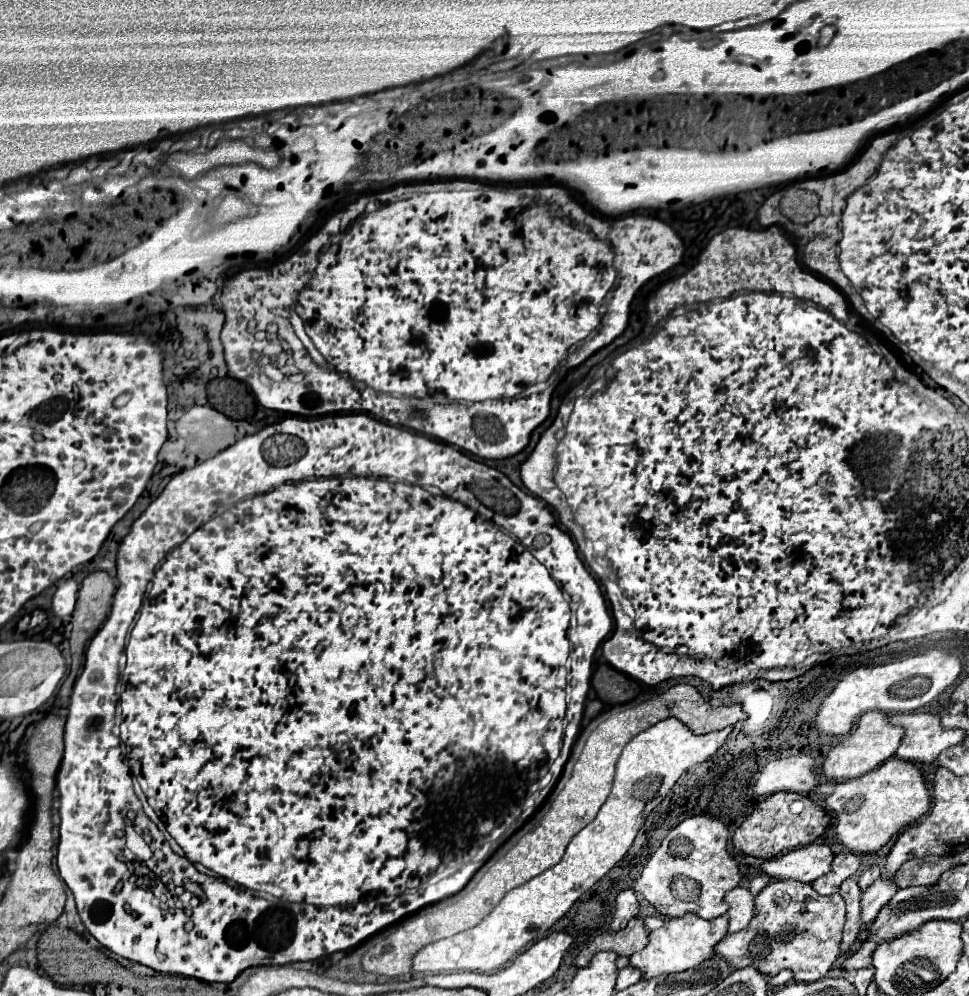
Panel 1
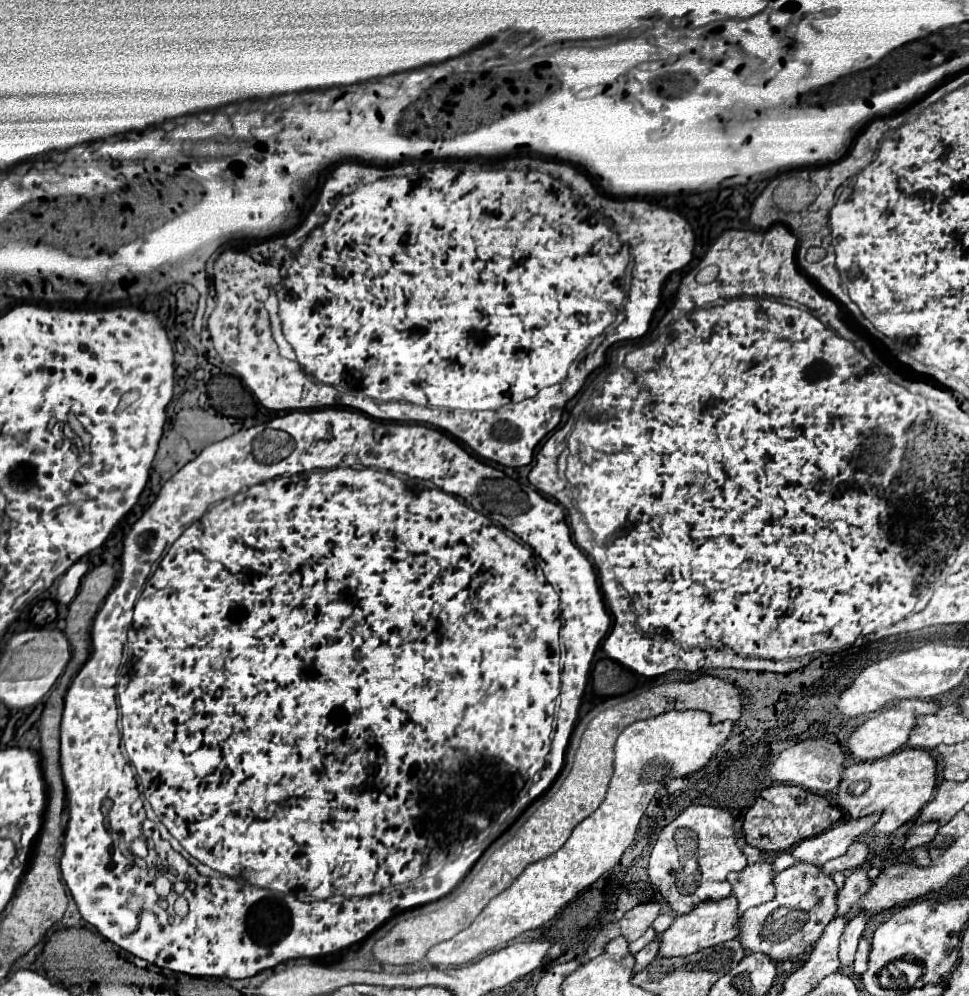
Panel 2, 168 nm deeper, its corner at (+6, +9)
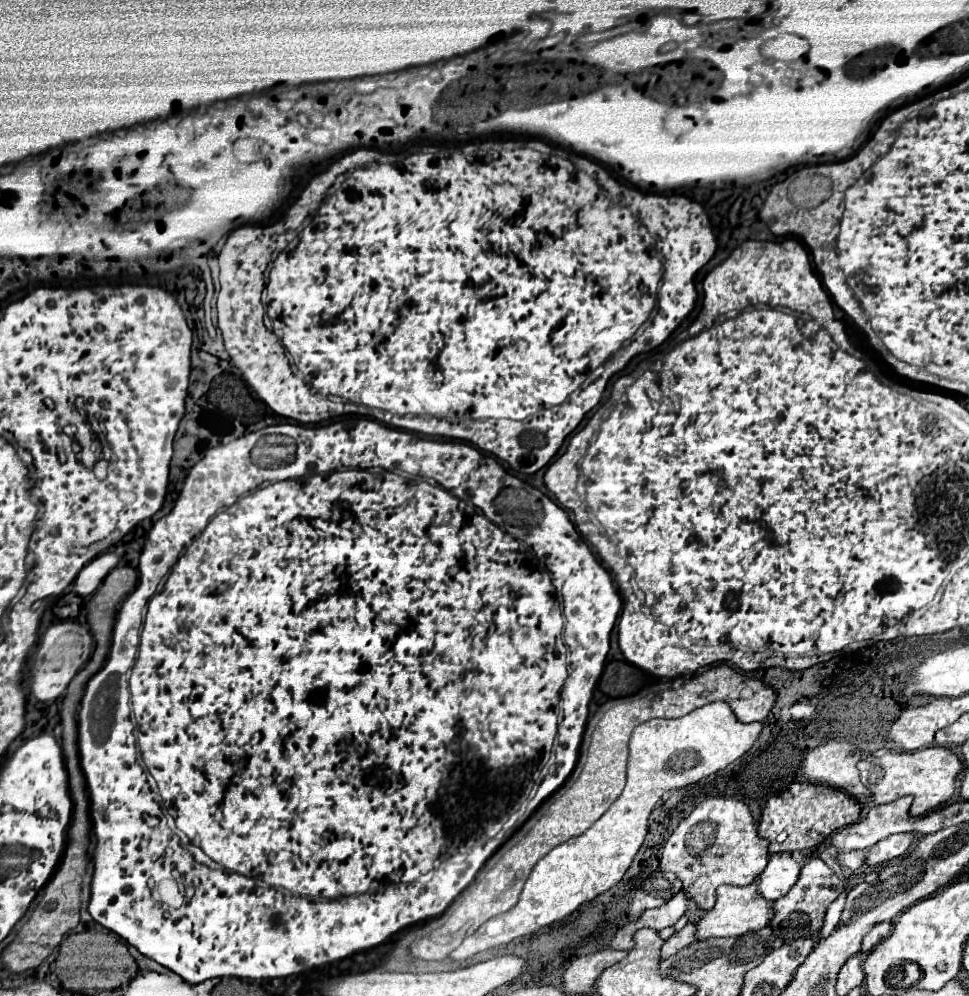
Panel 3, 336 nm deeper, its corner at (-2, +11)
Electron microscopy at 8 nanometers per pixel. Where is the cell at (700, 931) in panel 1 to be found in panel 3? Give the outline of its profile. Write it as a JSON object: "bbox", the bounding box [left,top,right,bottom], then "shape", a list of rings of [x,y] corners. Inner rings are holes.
{"bbox":[696,884,772,940],"shape":[[[754,884],[750,886],[720,886],[716,890],[716,904],[696,922],[696,940],[706,940],[712,936],[742,936],[746,932],[762,930],[768,926],[768,918],[772,914],[770,902],[762,900],[756,894]]]}

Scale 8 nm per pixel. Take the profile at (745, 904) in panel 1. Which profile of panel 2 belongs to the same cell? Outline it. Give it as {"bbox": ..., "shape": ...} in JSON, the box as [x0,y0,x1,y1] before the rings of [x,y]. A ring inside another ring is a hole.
{"bbox":[728,862,776,914],"shape":[[[756,862],[746,866],[742,872],[728,874],[728,882],[738,898],[738,914],[744,914],[748,908],[774,898],[774,876],[776,872],[772,862]]]}

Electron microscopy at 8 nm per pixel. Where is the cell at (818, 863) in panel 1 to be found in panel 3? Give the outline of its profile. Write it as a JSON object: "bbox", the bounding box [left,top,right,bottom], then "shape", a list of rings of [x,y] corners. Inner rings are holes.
{"bbox":[830,796,912,852],"shape":[[[910,796],[872,806],[864,818],[858,822],[834,832],[830,838],[830,846],[850,852],[850,850],[866,850],[874,846],[878,840],[896,834],[896,832],[912,832],[912,820],[908,816]]]}

